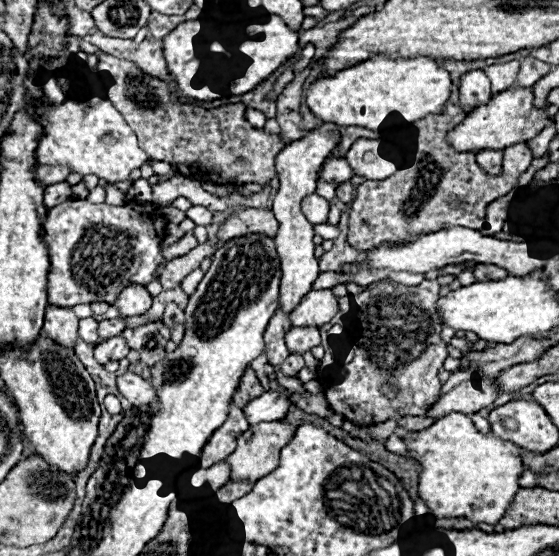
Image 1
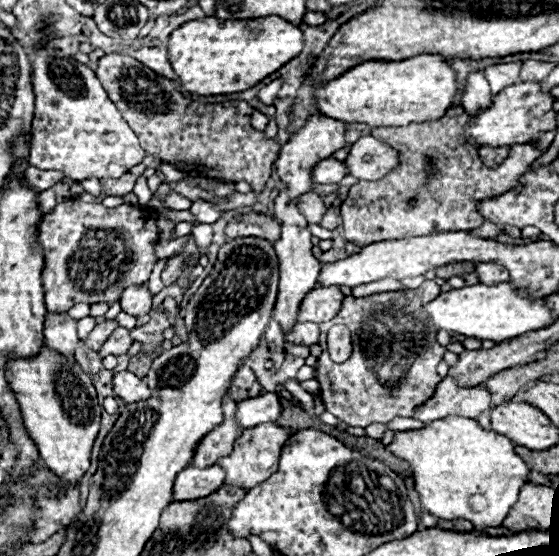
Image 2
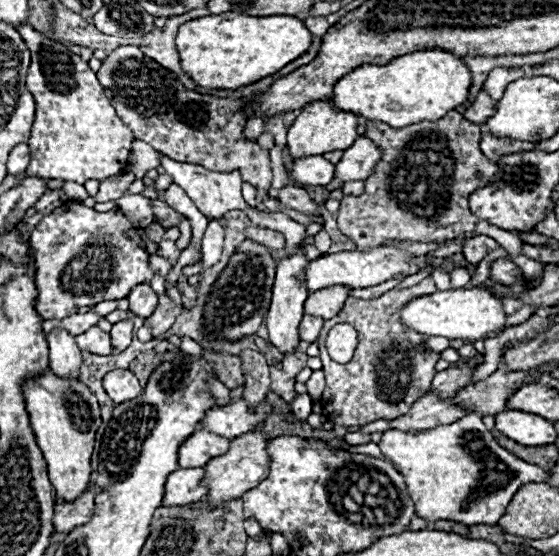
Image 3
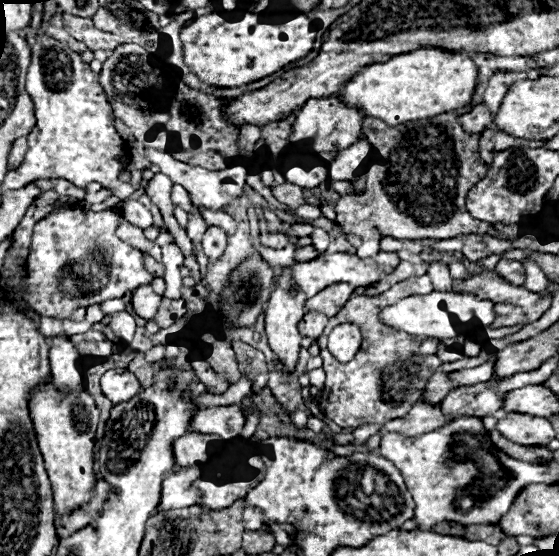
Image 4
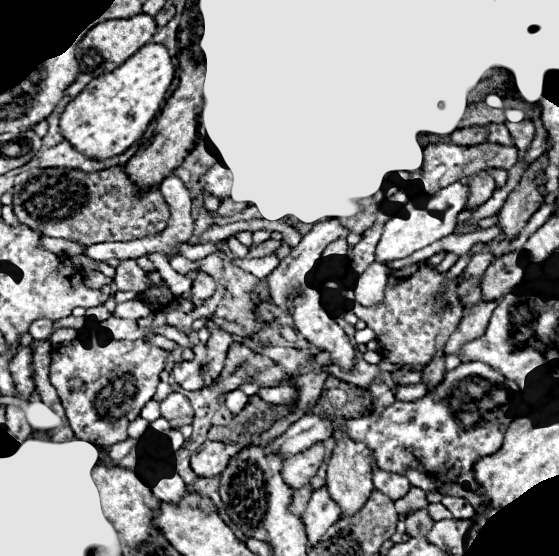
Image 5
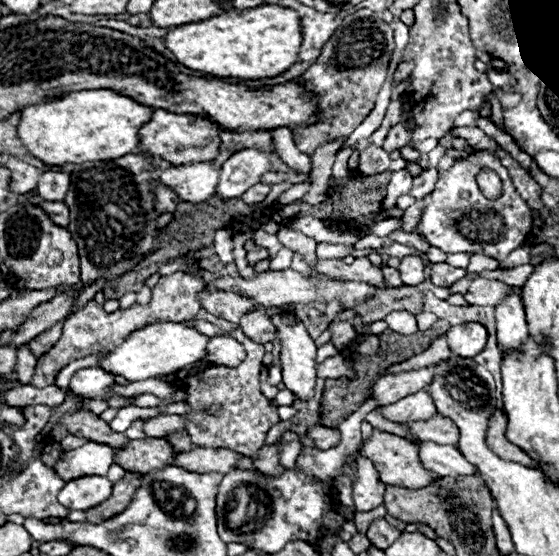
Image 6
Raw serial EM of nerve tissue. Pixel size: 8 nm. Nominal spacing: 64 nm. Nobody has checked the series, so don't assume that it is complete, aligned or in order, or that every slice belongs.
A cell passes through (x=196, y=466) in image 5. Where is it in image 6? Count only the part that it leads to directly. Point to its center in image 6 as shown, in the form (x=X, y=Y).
(x=465, y=340)

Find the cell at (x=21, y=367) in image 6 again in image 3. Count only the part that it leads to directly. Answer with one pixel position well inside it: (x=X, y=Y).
(x=420, y=191)

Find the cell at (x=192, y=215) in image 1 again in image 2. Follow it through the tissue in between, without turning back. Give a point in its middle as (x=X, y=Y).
(x=205, y=214)

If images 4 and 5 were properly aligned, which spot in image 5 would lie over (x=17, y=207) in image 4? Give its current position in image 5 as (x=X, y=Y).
(x=24, y=371)

